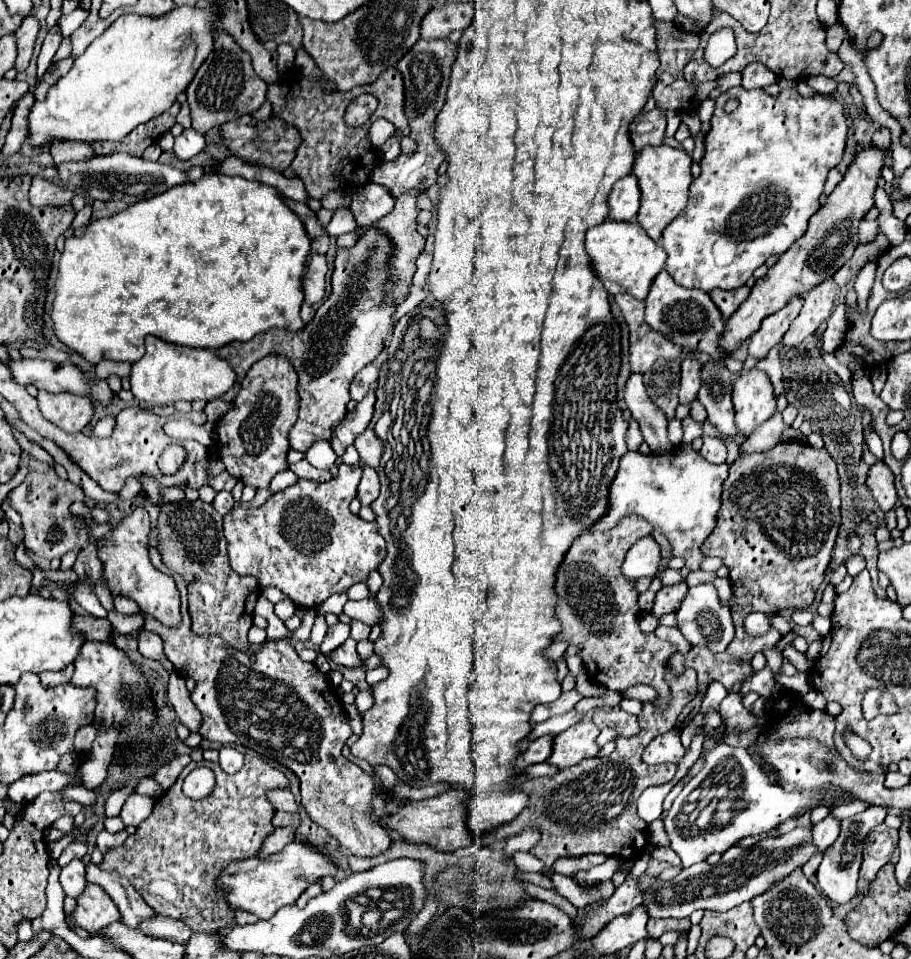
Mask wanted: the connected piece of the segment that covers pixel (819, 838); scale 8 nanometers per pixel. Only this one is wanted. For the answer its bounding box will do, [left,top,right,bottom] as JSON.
[813,815,839,849]

